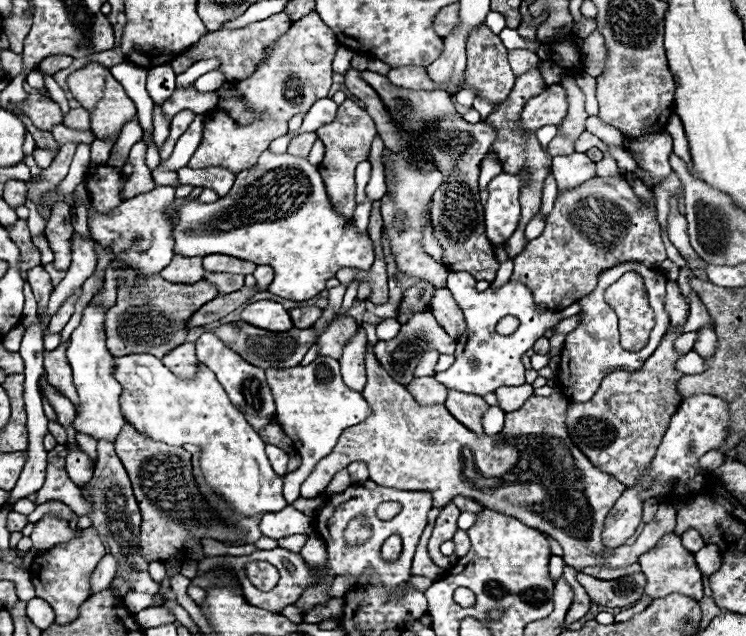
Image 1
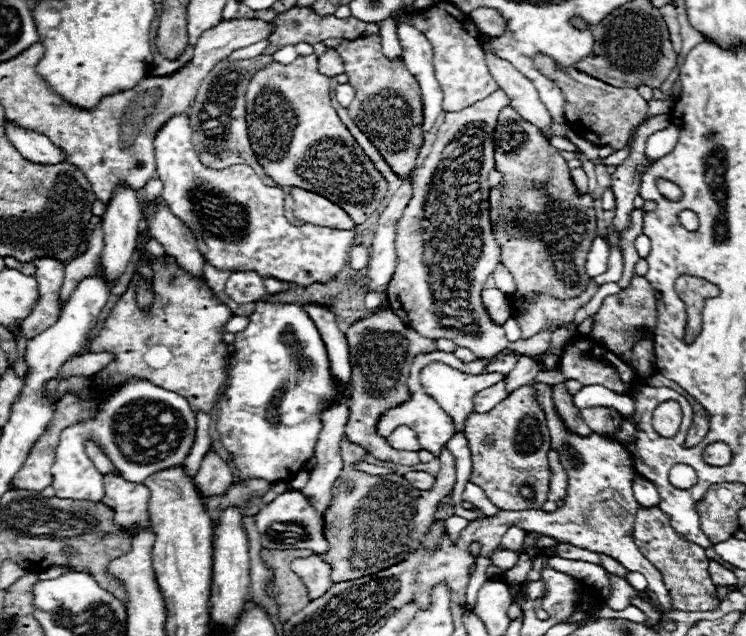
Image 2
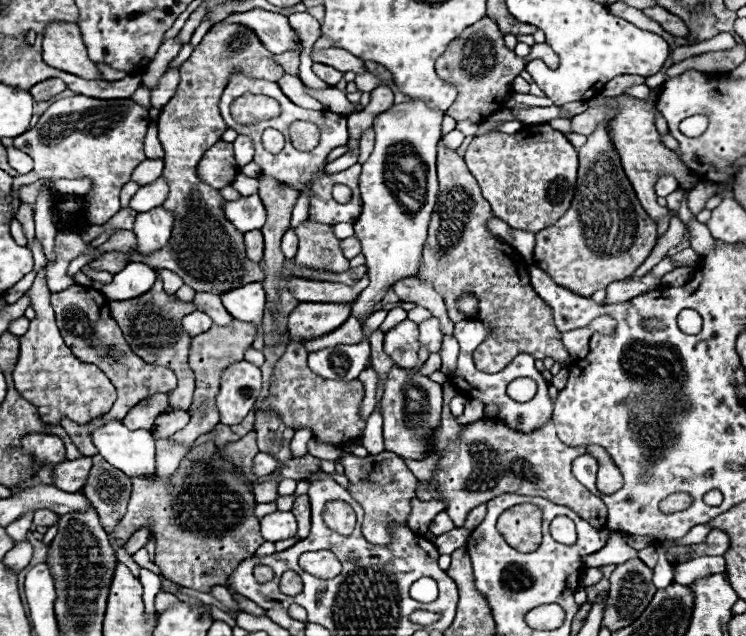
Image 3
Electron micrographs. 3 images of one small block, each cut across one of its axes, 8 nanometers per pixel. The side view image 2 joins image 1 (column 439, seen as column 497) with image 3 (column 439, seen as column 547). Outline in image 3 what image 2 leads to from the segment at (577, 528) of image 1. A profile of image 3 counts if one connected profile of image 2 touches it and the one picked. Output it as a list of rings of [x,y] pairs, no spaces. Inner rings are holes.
[[[450,380],[444,382],[444,406],[440,426],[430,438],[430,454],[440,454],[430,482],[418,482],[416,496],[424,502],[434,500],[430,486],[440,494],[440,500],[446,502],[446,512],[458,528],[462,528],[466,514],[486,500],[492,500],[500,494],[522,494],[522,496],[542,496],[554,504],[568,506],[582,520],[590,522],[594,528],[604,528],[606,524],[606,504],[590,494],[572,474],[572,462],[580,454],[586,454],[586,446],[566,446],[558,440],[556,428],[548,422],[544,428],[534,432],[518,432],[508,428],[498,418],[482,418],[470,424],[458,424],[452,416],[448,404],[458,394]]]

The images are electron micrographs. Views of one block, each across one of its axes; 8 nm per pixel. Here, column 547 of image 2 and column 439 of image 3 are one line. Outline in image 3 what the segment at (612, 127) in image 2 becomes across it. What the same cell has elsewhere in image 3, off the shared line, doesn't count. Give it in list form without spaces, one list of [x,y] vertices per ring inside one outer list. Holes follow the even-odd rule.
[[[484,16],[482,20],[466,28],[456,40],[452,40],[446,52],[436,60],[438,76],[458,88],[458,98],[454,100],[454,104],[448,108],[446,114],[458,122],[460,120],[482,122],[490,114],[502,110],[506,94],[510,92],[508,90],[510,82],[526,68],[526,64],[524,58],[516,56],[512,50],[504,46],[502,32],[494,24],[494,20]]]

